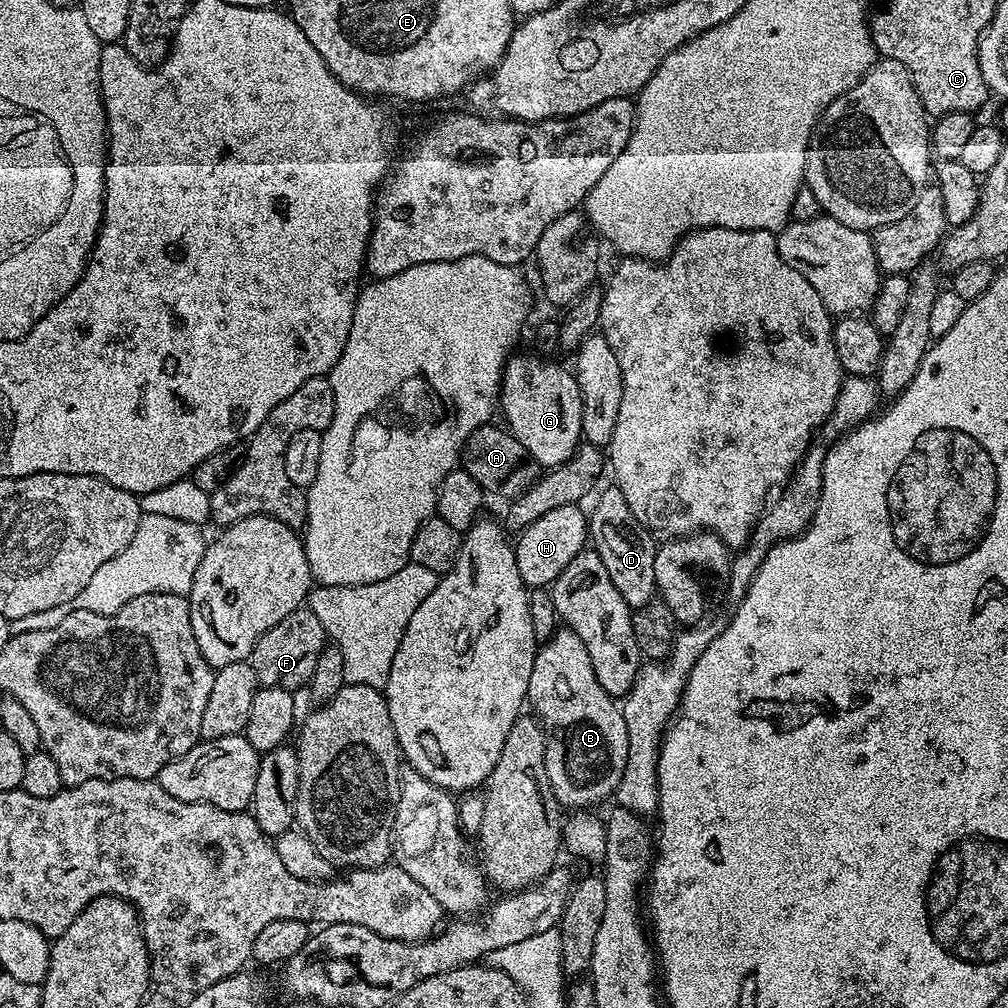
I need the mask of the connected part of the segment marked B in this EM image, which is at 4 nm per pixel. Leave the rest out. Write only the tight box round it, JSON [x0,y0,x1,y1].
[527,626,626,810]

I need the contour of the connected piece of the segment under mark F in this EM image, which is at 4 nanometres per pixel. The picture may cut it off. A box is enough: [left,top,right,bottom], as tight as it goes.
[250,606,326,690]

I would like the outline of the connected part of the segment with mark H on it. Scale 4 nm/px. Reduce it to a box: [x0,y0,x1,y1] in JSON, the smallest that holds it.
[515,504,589,589]

